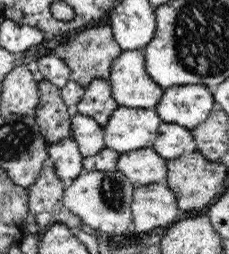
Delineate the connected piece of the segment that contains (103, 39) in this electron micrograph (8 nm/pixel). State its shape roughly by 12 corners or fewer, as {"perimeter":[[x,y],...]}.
{"perimeter":[[110,25],[53,44],[82,87],[108,80],[122,47]]}

